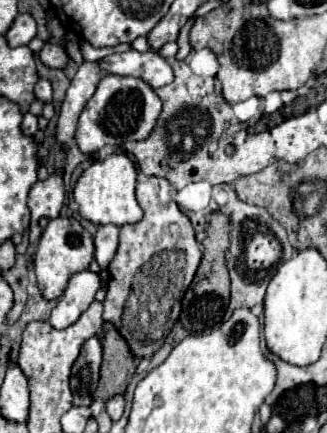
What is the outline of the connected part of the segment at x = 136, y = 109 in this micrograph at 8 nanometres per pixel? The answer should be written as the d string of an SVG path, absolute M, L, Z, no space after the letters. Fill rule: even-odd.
M107 73L79 117L75 141L83 153L95 153L105 145L119 147L125 141L145 139L151 135L159 113L161 99L149 83L139 77L121 77Z

